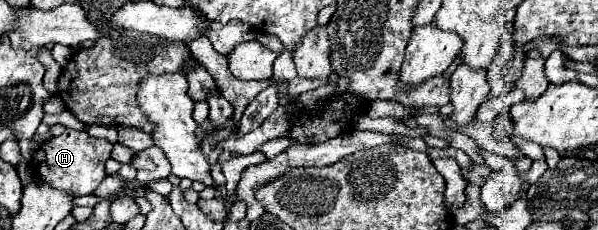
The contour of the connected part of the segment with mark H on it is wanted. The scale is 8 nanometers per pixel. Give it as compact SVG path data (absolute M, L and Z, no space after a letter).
M65 130L41 146L41 156L35 158L37 176L57 190L73 192L75 196L93 194L101 180L107 176L105 162L111 156L111 142L91 138L83 130Z

